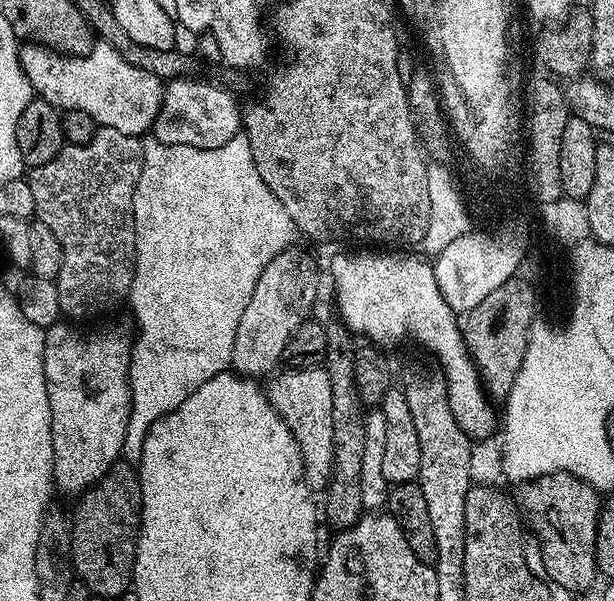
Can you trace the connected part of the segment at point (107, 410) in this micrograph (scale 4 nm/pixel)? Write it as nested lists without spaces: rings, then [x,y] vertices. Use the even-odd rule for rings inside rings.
[[[67,321],[54,323],[46,328],[43,340],[45,349],[43,350],[43,364],[45,365],[45,385],[47,386],[47,396],[49,397],[49,409],[51,410],[51,450],[53,452],[53,483],[67,495],[78,497],[83,492],[88,491],[94,483],[113,464],[120,462],[123,455],[123,446],[127,436],[127,418],[131,412],[131,386],[129,385],[129,365],[131,364],[132,336],[126,335],[123,331],[118,331],[115,327],[99,327],[96,331],[74,331],[72,324]]]

